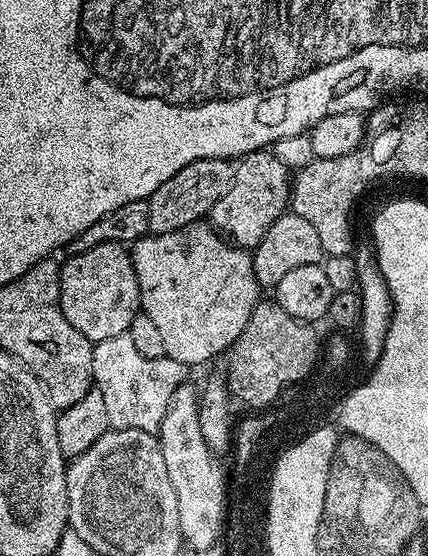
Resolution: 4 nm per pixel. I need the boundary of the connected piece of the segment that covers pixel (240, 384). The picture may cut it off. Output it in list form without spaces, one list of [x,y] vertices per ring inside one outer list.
[[[260,300],[253,315],[249,315],[245,331],[225,357],[225,380],[232,398],[236,402],[244,401],[252,410],[258,407],[259,402],[270,405],[271,397],[279,392],[280,386],[306,373],[307,366],[311,365],[315,349],[321,343],[321,337],[311,329],[314,328],[308,322],[293,319],[293,315],[276,305],[274,300]]]

